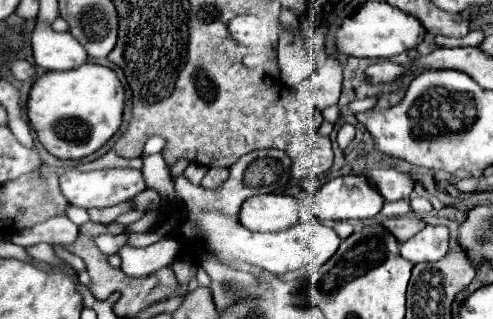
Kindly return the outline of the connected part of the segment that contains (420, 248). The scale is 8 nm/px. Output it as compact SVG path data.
M444 224L426 226L422 232L418 232L414 238L406 240L400 246L400 254L414 264L436 262L444 258L448 250L450 250L450 230Z

